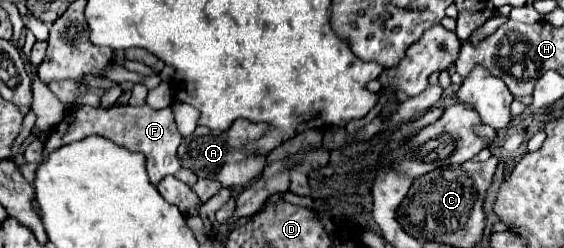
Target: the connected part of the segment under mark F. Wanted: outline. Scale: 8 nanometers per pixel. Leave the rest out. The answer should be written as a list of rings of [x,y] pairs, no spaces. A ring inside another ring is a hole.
[[[81,106],[75,114],[67,114],[65,120],[49,132],[49,138],[45,142],[43,156],[47,156],[51,150],[71,144],[75,140],[81,140],[83,136],[99,134],[105,138],[111,138],[119,146],[125,146],[133,152],[143,152],[147,158],[147,172],[151,178],[151,184],[155,186],[161,178],[167,174],[177,174],[181,170],[181,160],[177,156],[177,148],[181,144],[181,134],[175,126],[171,108],[153,110],[151,106],[115,106],[115,108],[93,108],[93,106]]]

